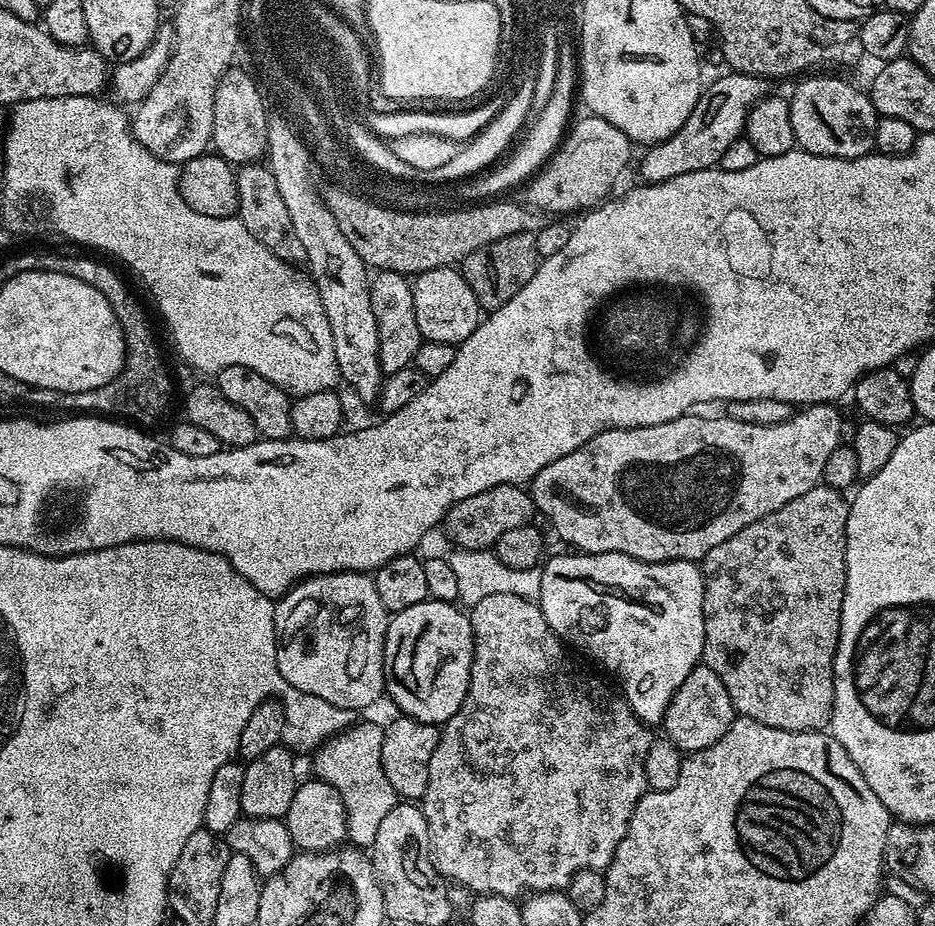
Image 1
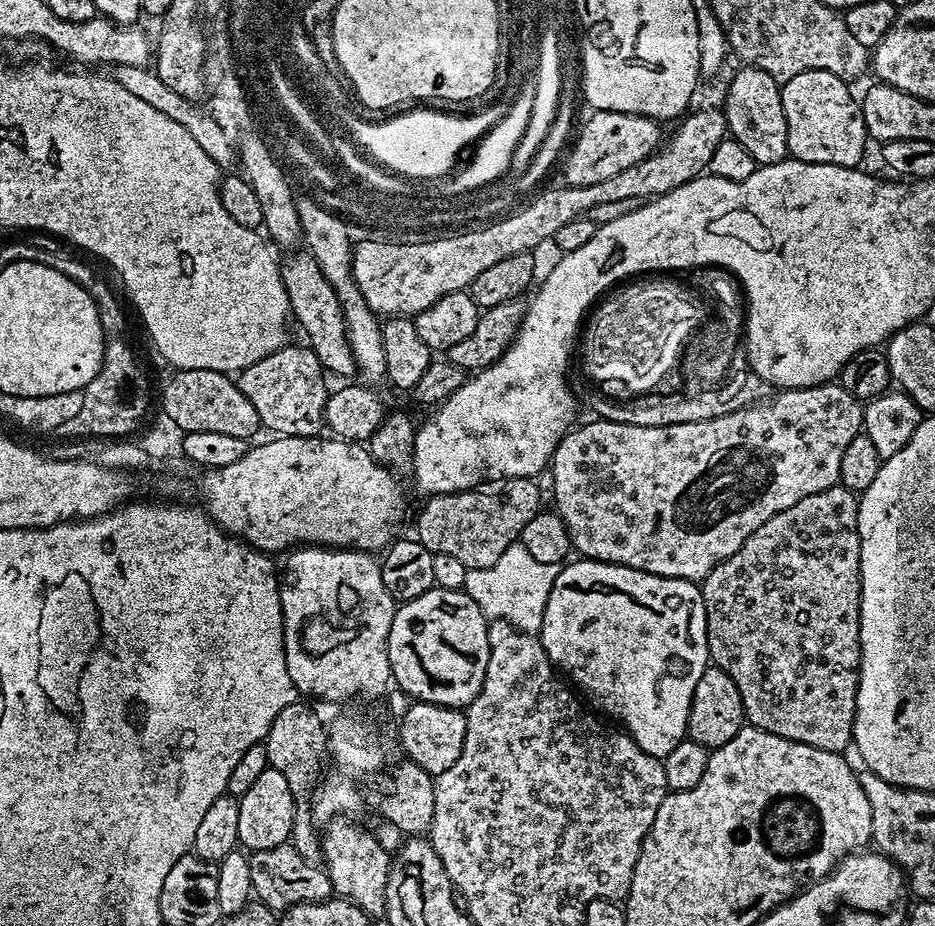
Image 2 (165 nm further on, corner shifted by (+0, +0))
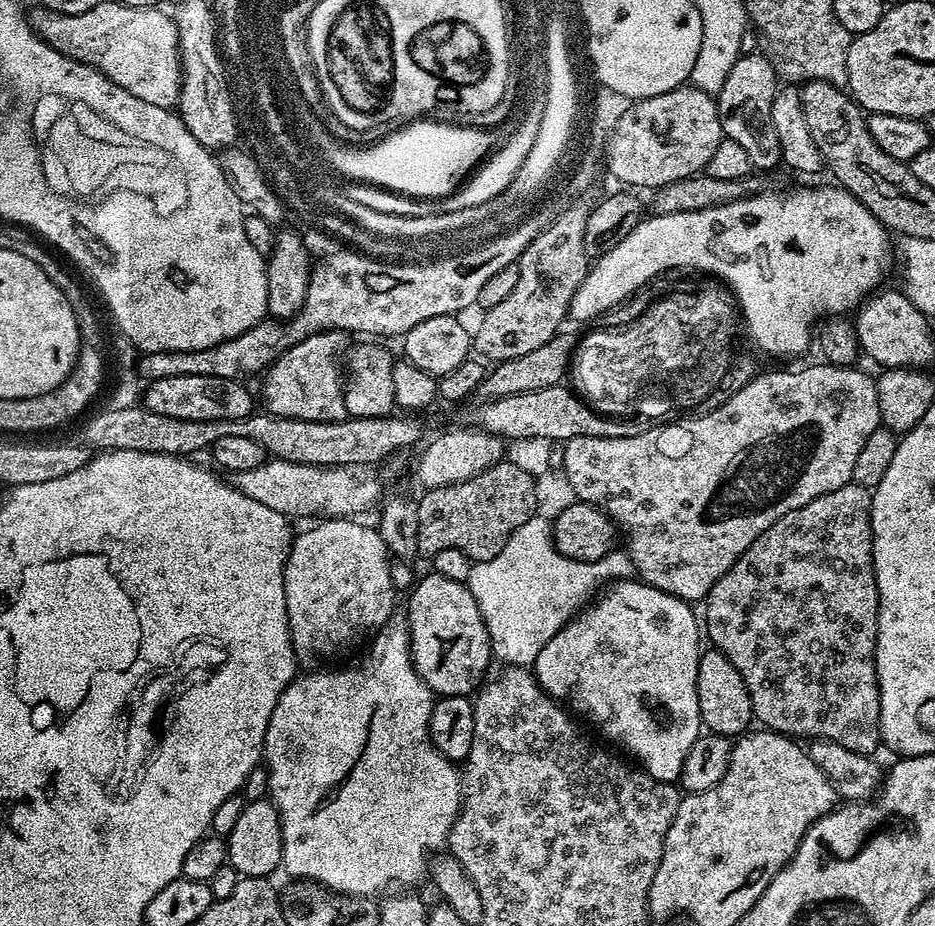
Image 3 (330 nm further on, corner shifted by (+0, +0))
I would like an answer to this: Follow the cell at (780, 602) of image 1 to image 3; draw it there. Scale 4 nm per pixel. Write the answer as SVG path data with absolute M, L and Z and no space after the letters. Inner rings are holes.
M854 483L843 484L838 490L830 490L806 502L806 506L798 506L798 510L790 510L790 514L782 514L774 526L758 534L758 538L754 538L754 542L750 542L746 551L736 559L734 566L730 566L730 570L726 570L726 574L714 582L704 606L704 616L708 619L706 636L712 639L711 647L728 658L741 674L750 694L752 715L764 723L761 725L767 731L781 732L793 738L808 736L838 742L838 746L846 746L846 750L854 750L863 756L872 756L875 748L881 747L880 683L876 677L876 623L880 613L880 595L872 561L872 492L869 489Z

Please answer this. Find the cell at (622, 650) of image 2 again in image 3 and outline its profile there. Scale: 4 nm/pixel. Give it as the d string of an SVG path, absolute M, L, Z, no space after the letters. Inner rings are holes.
M621 578L609 583L587 607L577 612L564 625L563 630L558 634L554 634L554 638L550 638L550 642L546 642L546 646L542 646L542 654L538 654L534 665L536 681L540 683L540 689L546 695L552 697L553 700L561 705L567 706L577 717L585 716L590 723L597 724L600 727L601 734L609 736L614 743L621 744L637 760L635 763L643 771L654 779L661 780L667 784L679 781L682 774L682 762L686 762L686 754L690 754L690 746L694 746L694 742L702 734L700 711L698 710L698 690L696 689L699 660L702 653L702 645L700 646L702 628L701 625L700 628L696 625L696 616L692 613L692 608L693 605L689 601L678 598L674 594L666 594L654 586L641 582L639 579Z

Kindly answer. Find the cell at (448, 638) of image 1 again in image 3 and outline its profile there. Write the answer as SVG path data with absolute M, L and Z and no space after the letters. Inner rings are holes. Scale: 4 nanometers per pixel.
M433 571L427 575L415 581L406 607L412 665L433 693L468 696L475 693L489 675L488 663L494 660L492 641L488 638L478 602L474 602L474 594L470 594L467 584L442 578L442 574Z

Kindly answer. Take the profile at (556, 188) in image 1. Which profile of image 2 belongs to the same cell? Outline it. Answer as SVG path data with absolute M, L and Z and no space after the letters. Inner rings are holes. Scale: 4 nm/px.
M599 110L593 111L591 115L592 117L581 126L576 145L567 149L568 161L564 164L563 180L565 185L588 186L590 182L614 178L614 174L622 174L622 170L652 155L662 143L661 125L648 116Z

